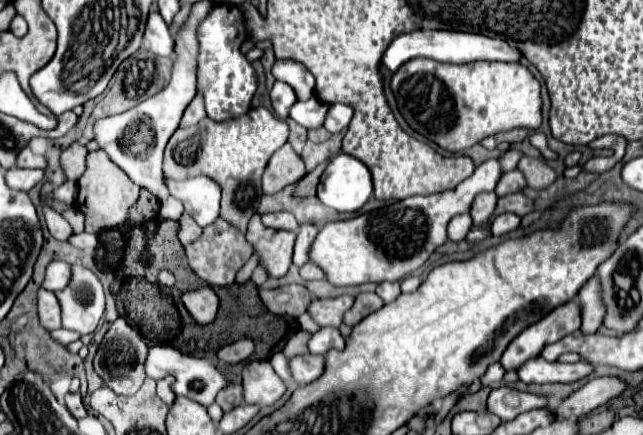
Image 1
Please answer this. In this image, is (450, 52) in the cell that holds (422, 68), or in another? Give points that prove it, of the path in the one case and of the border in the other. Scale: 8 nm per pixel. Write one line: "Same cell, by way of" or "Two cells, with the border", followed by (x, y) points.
Two cells, with the border (394, 72), (406, 61), (415, 58), (428, 58), (440, 63), (451, 64), (466, 64), (483, 60), (519, 62)

